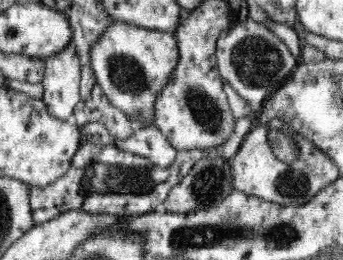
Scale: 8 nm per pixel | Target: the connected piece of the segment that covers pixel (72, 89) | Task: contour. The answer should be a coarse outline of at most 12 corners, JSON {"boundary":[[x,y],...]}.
{"boundary":[[74,43],[44,62],[42,100],[60,120],[80,99]]}

